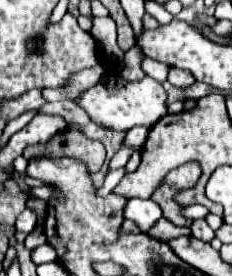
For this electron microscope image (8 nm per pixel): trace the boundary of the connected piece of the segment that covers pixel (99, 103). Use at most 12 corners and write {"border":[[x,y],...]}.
{"border":[[108,71],[74,99],[94,123],[126,133],[168,113],[152,77]]}

